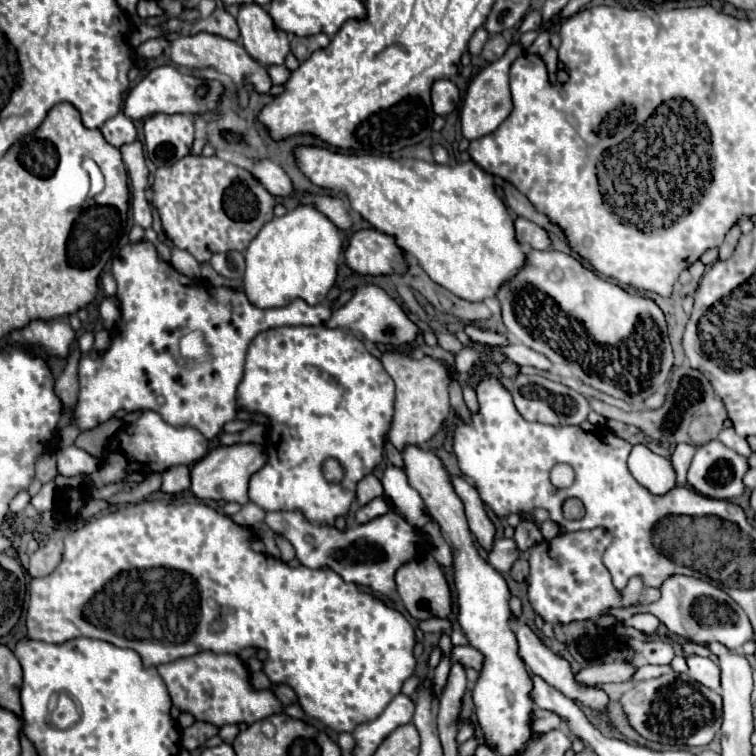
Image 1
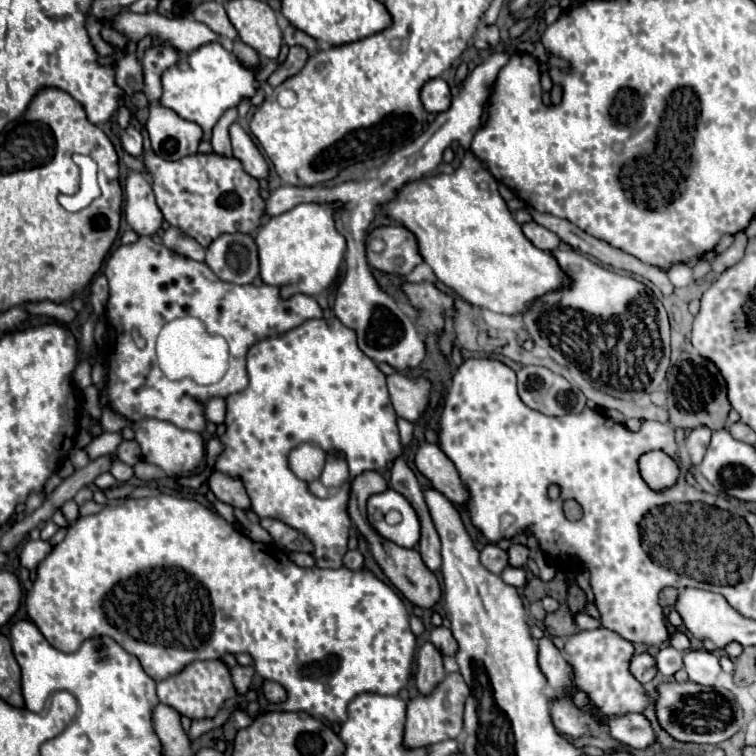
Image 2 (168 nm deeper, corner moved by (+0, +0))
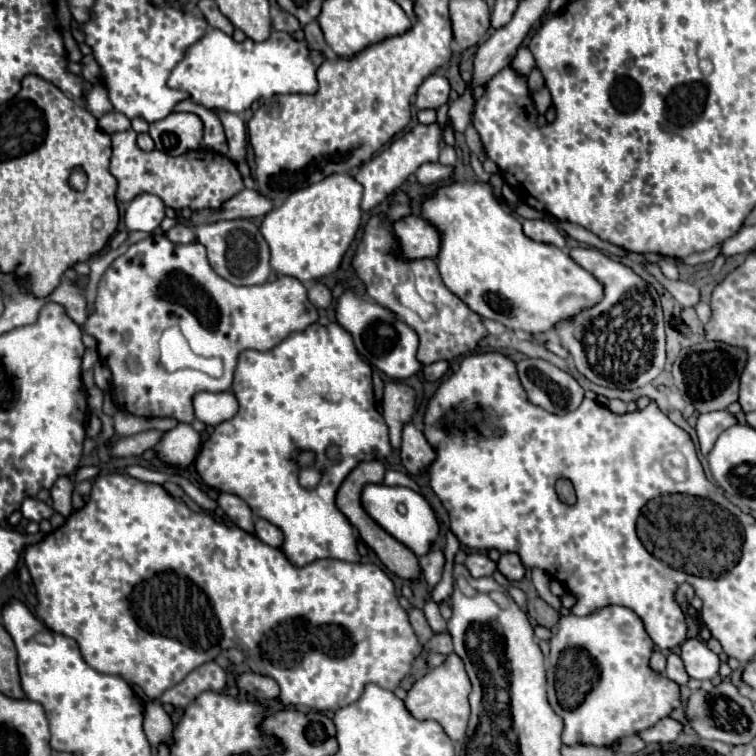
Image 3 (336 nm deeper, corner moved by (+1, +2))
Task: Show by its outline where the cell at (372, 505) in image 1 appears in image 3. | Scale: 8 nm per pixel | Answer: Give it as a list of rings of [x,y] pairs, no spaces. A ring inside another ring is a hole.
[[[369,484],[363,490],[361,496],[361,504],[367,510],[367,514],[385,530],[389,532],[395,540],[399,540],[401,544],[405,544],[407,548],[411,548],[417,556],[423,556],[429,552],[433,540],[437,540],[439,536],[439,522],[435,518],[433,508],[429,506],[429,502],[413,492],[411,488],[405,486],[385,486],[385,484]],[[397,504],[405,504],[407,512],[399,514],[397,512]]]

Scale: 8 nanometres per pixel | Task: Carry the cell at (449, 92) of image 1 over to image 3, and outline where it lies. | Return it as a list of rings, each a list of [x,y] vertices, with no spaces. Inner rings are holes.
[[[431,74],[423,80],[423,84],[417,90],[417,108],[421,110],[437,110],[439,106],[443,106],[449,100],[449,82],[447,78],[439,76],[439,74]]]

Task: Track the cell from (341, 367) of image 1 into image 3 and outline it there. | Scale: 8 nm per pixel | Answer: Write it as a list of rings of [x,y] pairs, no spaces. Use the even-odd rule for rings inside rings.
[[[337,322],[327,326],[311,324],[271,350],[241,352],[233,394],[239,402],[239,412],[231,420],[217,424],[215,432],[199,450],[195,466],[203,482],[221,492],[241,496],[257,518],[265,518],[279,526],[285,534],[281,550],[295,566],[307,566],[321,558],[359,562],[353,526],[337,510],[335,494],[353,466],[363,460],[385,460],[391,454],[391,446],[389,430],[385,430],[385,420],[375,406],[371,366],[357,354],[351,334]],[[331,444],[341,448],[341,462],[331,462],[325,456],[325,450]],[[299,450],[313,450],[317,454],[317,468],[323,470],[319,486],[311,492],[303,490],[299,482],[293,480],[293,452]]]

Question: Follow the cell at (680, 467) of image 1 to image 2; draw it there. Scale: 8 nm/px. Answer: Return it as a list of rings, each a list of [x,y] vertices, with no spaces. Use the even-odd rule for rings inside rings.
[[[698,426],[686,436],[686,450],[690,454],[692,464],[700,464],[702,462],[706,450],[708,450],[710,438],[712,438],[712,430],[708,426]]]

